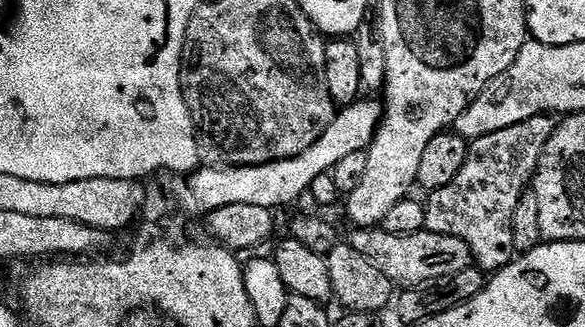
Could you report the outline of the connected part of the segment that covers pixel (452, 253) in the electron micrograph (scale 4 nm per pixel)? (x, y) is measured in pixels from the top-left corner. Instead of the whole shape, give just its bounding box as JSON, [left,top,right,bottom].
[350,227,474,287]

